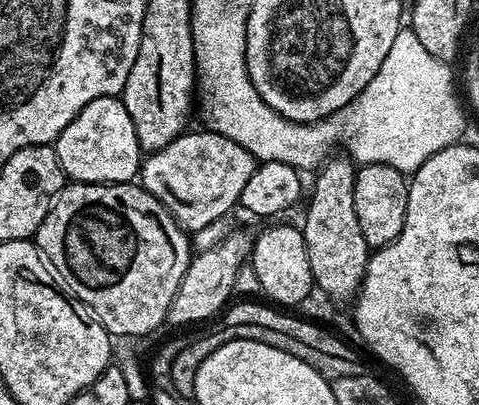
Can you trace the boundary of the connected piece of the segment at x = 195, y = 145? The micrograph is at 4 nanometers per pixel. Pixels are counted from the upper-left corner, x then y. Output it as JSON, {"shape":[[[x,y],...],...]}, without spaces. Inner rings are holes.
{"shape":[[[210,130],[184,132],[169,145],[150,153],[140,165],[139,182],[147,192],[153,194],[169,210],[170,214],[189,232],[203,229],[213,221],[224,219],[226,213],[235,208],[245,183],[249,182],[257,167],[257,161],[243,146]]]}

